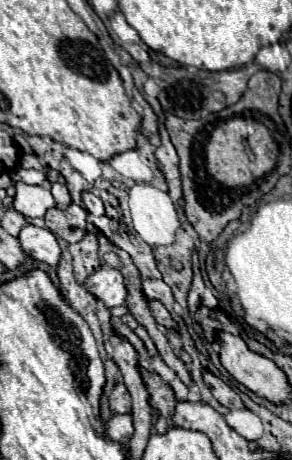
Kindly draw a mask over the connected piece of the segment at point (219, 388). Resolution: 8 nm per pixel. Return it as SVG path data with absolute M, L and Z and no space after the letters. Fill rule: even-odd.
M206 372L204 374L204 382L208 384L208 388L212 390L212 396L222 404L222 406L226 406L226 408L230 408L230 410L244 410L246 406L244 406L244 402L242 402L242 398L238 396L238 392L236 390L232 390L226 382L222 382L220 378L216 378L212 372Z

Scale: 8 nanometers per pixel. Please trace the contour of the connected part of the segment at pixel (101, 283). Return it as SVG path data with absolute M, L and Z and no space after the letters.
M102 266L98 272L86 278L84 282L86 290L92 292L100 302L104 302L108 308L124 306L126 302L126 286L124 276L116 268Z

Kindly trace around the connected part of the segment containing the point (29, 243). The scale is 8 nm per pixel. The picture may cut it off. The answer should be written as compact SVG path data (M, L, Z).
M26 224L20 232L20 244L22 244L22 250L34 258L34 260L40 260L40 262L46 262L50 266L58 266L60 264L60 246L58 246L58 240L56 236L48 230L48 228L36 228L32 224Z

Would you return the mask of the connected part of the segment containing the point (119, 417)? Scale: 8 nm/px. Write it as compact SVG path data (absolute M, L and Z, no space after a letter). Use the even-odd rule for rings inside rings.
M116 414L106 422L106 438L122 442L122 444L126 444L130 440L132 430L134 430L134 426L132 426L130 414Z

